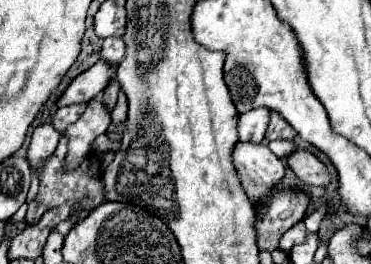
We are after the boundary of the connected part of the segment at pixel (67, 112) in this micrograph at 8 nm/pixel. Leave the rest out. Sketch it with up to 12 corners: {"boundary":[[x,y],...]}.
{"boundary":[[86,105],[58,109],[52,119],[54,129],[64,135],[76,123]]}

